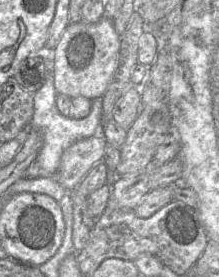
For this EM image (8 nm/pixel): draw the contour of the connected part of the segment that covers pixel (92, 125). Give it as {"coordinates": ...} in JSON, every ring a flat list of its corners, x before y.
{"coordinates":[[48,74,43,86,34,93,34,114,31,127,39,131,43,137,43,146,37,157,26,169,25,177,49,177,55,176,59,170,61,156,65,149,82,138,101,134,102,127,102,98,92,100,92,109,88,116,82,119,74,119,63,116,56,105,57,91,54,84,54,75]]}

